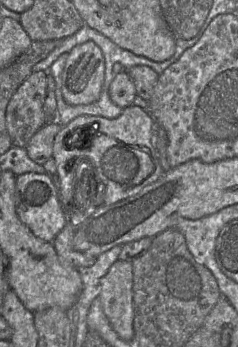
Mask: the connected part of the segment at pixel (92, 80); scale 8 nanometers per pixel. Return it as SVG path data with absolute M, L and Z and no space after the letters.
M92 41L76 45L61 74L61 92L70 105L88 105L100 98L105 78L101 49Z

